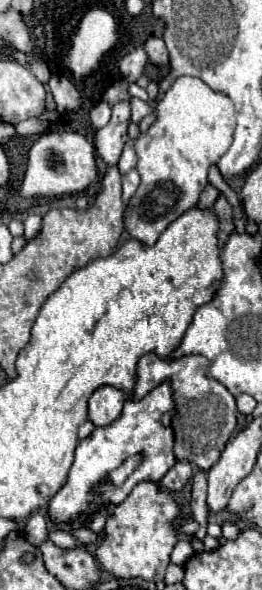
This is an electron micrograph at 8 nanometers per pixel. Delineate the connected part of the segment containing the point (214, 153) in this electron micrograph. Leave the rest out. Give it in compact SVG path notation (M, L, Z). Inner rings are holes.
M180 76L160 100L150 100L150 106L154 108L156 122L134 140L134 150L138 154L138 172L142 182L124 214L126 230L132 238L144 244L154 244L160 232L164 232L164 228L172 220L176 220L176 216L184 214L188 208L198 204L198 198L204 186L208 184L208 170L230 148L236 128L236 112L232 100L226 94L212 90L208 84L194 76Z

